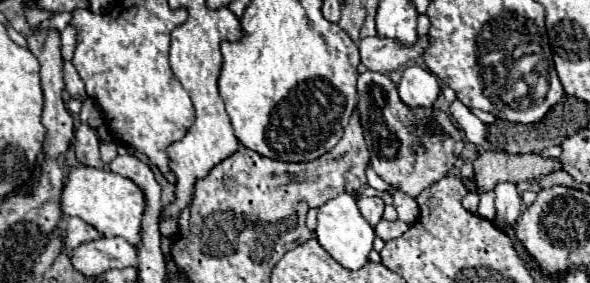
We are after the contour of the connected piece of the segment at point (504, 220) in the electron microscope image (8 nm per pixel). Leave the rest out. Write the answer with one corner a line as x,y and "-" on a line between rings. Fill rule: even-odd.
503,182
495,186
495,224
499,228
513,226
521,214
521,196
511,182

